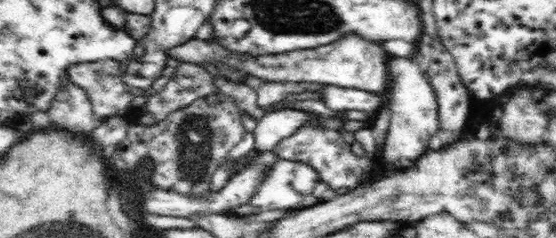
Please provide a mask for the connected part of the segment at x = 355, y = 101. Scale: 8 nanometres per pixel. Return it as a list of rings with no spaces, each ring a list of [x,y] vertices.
[[[326,85],[324,89],[318,91],[318,95],[327,107],[338,112],[348,109],[368,111],[371,113],[378,112],[382,103],[386,100],[385,97],[380,97],[362,89],[337,87],[336,85]]]

